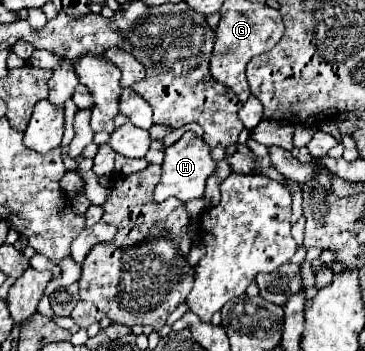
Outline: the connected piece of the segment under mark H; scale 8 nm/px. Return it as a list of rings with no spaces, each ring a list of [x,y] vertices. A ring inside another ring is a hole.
[[[187,131],[175,145],[165,149],[165,161],[163,161],[163,175],[155,189],[155,201],[165,201],[169,197],[177,197],[181,201],[199,199],[205,195],[205,181],[209,175],[213,175],[217,169],[217,163],[211,159],[209,145],[197,137],[195,133]]]

